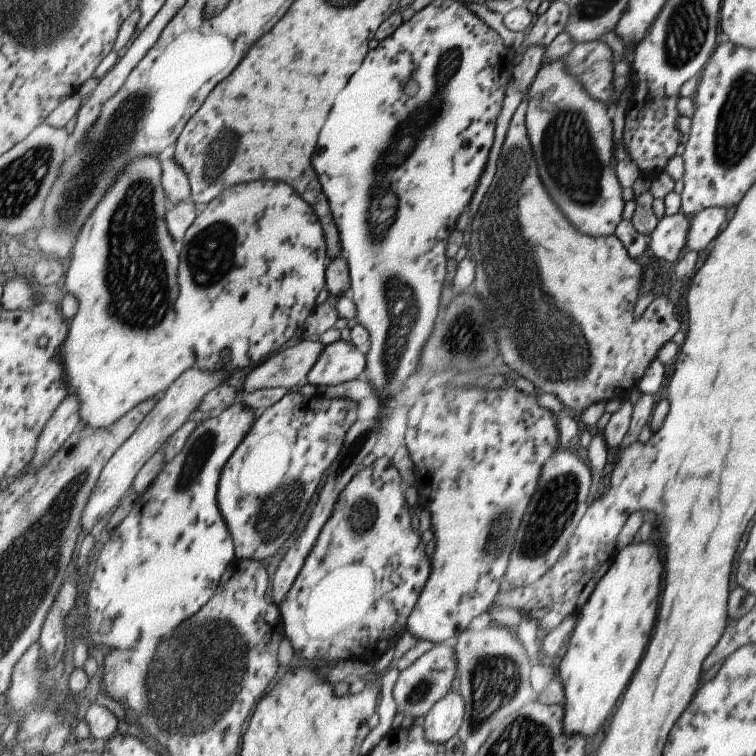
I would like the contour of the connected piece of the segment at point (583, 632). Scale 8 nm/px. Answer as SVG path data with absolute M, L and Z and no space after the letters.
M651 542L628 544L619 551L612 568L577 616L568 649L558 666L566 688L564 731L569 730L571 736L573 733L593 736L613 716L643 656L655 622L661 570L657 546Z

